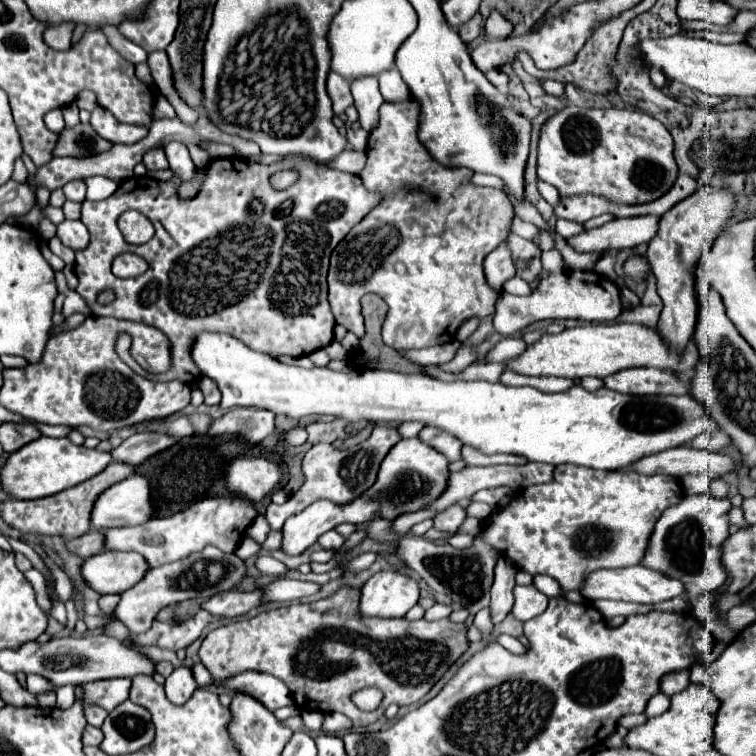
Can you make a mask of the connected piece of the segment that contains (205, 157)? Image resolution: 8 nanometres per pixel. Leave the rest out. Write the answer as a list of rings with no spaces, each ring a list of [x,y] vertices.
[[[187,145],[189,154],[197,167],[204,167],[210,161],[208,153],[202,150],[198,145]]]

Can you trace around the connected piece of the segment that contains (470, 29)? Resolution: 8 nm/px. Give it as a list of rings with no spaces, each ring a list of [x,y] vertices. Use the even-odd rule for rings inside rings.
[[[474,14],[466,24],[462,24],[462,26],[458,28],[458,34],[460,34],[462,42],[470,44],[472,40],[476,40],[476,38],[480,36],[480,28],[482,28],[482,16]]]

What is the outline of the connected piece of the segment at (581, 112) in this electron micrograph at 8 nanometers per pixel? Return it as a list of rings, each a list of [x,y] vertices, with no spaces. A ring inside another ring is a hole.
[[[568,106],[556,114],[552,114],[540,128],[540,140],[538,140],[538,178],[546,180],[548,184],[552,184],[560,196],[576,196],[576,194],[600,194],[606,196],[618,204],[644,204],[644,202],[652,202],[656,198],[660,198],[662,194],[666,194],[674,180],[678,178],[678,164],[674,160],[674,140],[670,136],[670,132],[652,116],[644,114],[644,112],[636,112],[636,110],[586,110],[580,106]]]

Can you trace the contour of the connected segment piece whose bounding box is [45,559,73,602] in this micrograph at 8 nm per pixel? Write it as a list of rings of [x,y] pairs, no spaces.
[[[45,559],[48,566],[51,568],[52,574],[55,578],[55,589],[59,598],[66,602],[72,597],[73,588],[71,581],[61,569],[57,568],[49,559]]]

